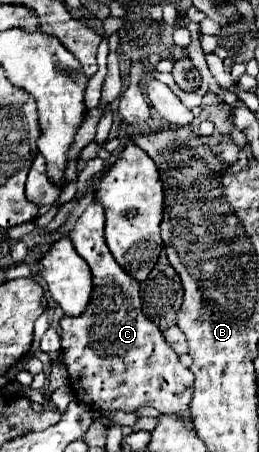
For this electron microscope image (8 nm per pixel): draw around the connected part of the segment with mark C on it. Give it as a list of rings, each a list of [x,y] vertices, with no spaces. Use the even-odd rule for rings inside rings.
[[[93,200],[69,234],[77,254],[85,258],[93,276],[93,294],[85,312],[81,312],[81,316],[59,318],[63,362],[67,366],[71,390],[77,396],[77,400],[89,404],[93,410],[135,412],[139,408],[151,406],[161,414],[177,414],[177,412],[185,414],[189,408],[189,400],[193,396],[193,372],[179,362],[179,356],[165,342],[161,330],[143,314],[139,298],[139,282],[127,276],[125,270],[115,262],[113,254],[105,244],[103,226],[105,226],[103,208]]]

